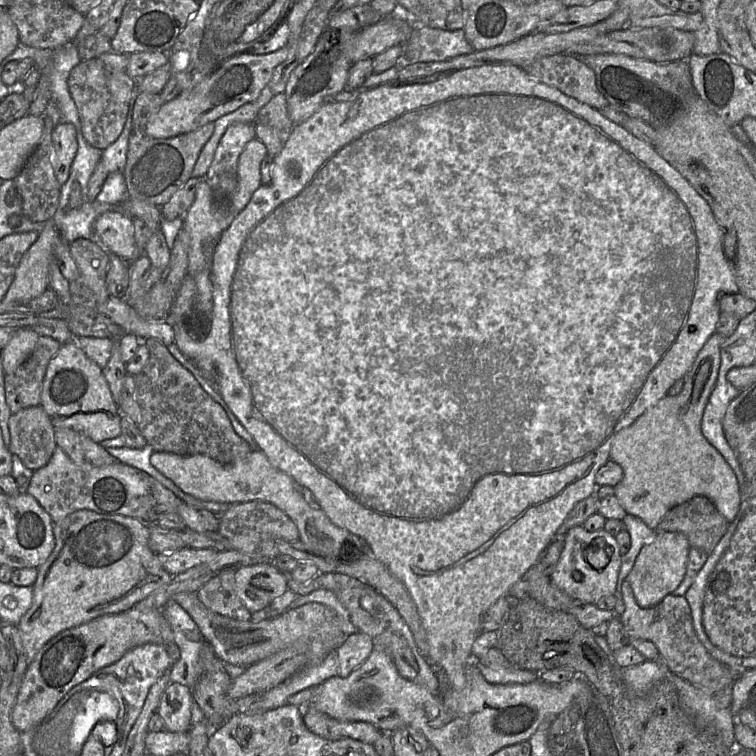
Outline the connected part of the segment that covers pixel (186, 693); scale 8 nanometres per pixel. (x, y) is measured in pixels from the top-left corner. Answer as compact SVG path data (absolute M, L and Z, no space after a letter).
M170 682L160 697L157 712L170 732L187 732L193 724L193 698L191 688Z

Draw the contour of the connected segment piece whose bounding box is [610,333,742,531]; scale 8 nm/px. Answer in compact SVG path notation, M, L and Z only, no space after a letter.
M714 333L699 352L692 368L684 376L685 383L681 392L676 396L666 395L633 424L617 432L613 438L610 458L623 471L622 480L614 487L614 496L627 514L639 518L654 531L674 506L695 496L709 498L729 523L733 522L741 511L742 494L736 474L701 430L703 413L719 374L720 347L726 339L725 336Z

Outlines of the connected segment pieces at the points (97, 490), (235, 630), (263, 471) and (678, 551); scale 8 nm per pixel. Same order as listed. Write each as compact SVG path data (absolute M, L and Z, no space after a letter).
M56 446L50 461L44 467L33 471L26 493L32 495L49 513L53 523L64 519L75 511L88 509L101 514L128 516L151 524L156 523L157 517L163 513L177 512L179 505L182 503L182 500L171 490L142 470L122 462L106 466L77 464L59 446Z
M180 592L170 599L176 601L189 613L216 656L223 663L234 666L248 667L284 649L296 649L299 652L304 652L308 656L308 666L311 666L321 662L329 653L335 652L347 637L340 628L336 613L321 603L307 603L297 608L288 609L277 617L254 622L252 620L235 620L209 610L198 599L196 592Z
M253 449L245 457L231 464L221 464L201 454L178 455L158 451L151 454L150 462L185 493L202 501L237 504L259 500L275 505L297 526L298 540L322 557L347 560L369 553L368 545L363 539L337 527L323 510L307 502L294 479L274 467L259 449Z
M679 532L657 533L656 538L644 545L627 576L635 600L642 608L651 608L672 594L684 579L690 545Z

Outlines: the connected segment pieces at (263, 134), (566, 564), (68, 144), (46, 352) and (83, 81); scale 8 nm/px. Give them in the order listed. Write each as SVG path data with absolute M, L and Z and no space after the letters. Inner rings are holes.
M279 93L258 111L256 137L265 144L268 154L275 158L283 150L294 126L288 113L286 95Z
M575 526L567 531L563 537L563 542L564 546L560 559L554 571L549 575L551 583L572 597L574 601L583 603L595 604L605 596L614 595L621 566L621 555L615 537L603 529L589 532L582 526ZM593 540L604 543L605 548L612 551L608 565L602 570L593 569L584 556L586 548Z
M61 120L52 131L52 143L53 170L62 186L69 177L71 164L78 150L75 127Z
M40 336L30 357L13 374L4 375L5 398L11 413L40 406L47 367L61 346L52 337Z
M100 59L81 60L70 72L69 91L78 110L82 134L93 147L105 150L121 135L137 81L126 71L106 66Z

